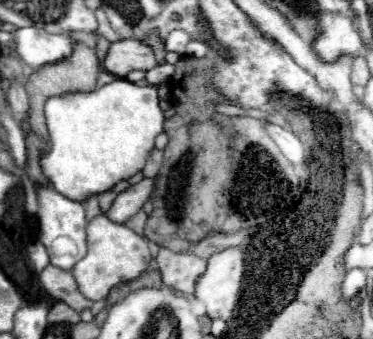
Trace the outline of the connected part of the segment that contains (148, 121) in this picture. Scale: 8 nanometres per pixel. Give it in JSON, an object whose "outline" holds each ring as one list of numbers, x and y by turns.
{"outline":[[116,79,90,93,68,93,48,99,44,113,50,141,48,153,42,155,40,163,50,185,64,197,84,201,142,171,154,149,154,139,164,131,158,89,158,85,136,85]]}

